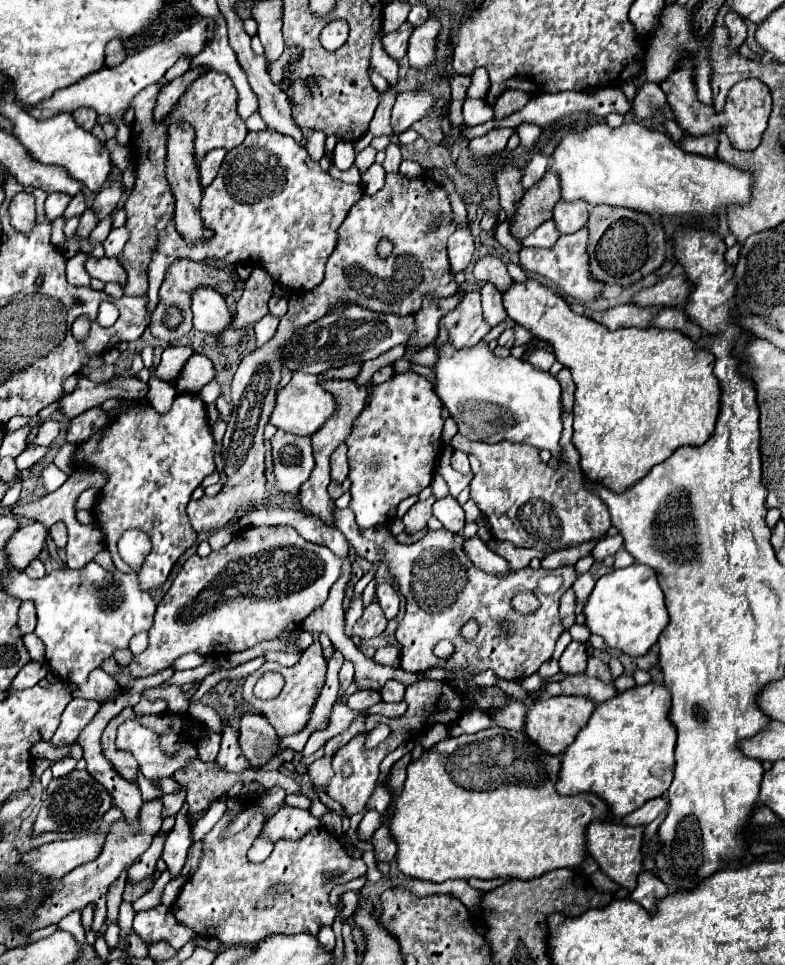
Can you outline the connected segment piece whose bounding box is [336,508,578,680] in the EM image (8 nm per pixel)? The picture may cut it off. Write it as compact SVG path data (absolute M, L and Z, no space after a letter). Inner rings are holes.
M350 508L336 510L336 528L346 536L356 554L364 556L368 562L384 562L390 566L390 574L398 584L400 594L406 598L406 614L396 628L396 640L402 646L400 666L408 672L420 672L428 668L448 668L448 670L468 670L480 674L492 670L502 680L520 680L532 676L540 664L550 660L558 636L566 630L558 606L560 596L576 582L578 574L572 566L556 570L532 570L522 568L508 574L488 574L472 562L462 550L462 536L452 534L444 528L428 532L418 542L404 546L398 544L388 528L366 528L360 530L354 522L354 512ZM544 576L560 576L562 586L554 594L542 594L538 590L538 580ZM520 590L530 590L542 602L542 606L528 616L512 610L510 600ZM468 620L476 620L480 630L472 640L462 638L460 630ZM508 622L508 632L500 630L500 624ZM440 640L450 640L456 646L456 654L450 660L440 660L434 656L434 646Z

